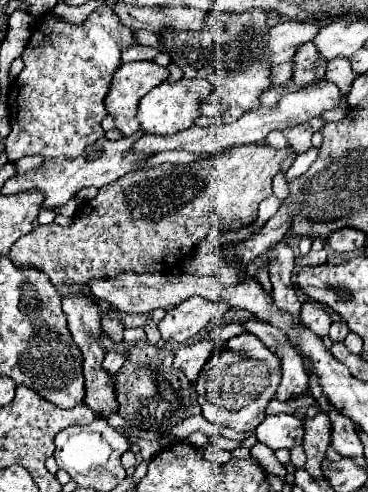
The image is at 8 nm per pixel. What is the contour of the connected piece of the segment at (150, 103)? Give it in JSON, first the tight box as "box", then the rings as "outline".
{"box":[137,78,213,136],"outline":[[[181,78],[179,82],[173,82],[173,84],[171,82],[163,82],[161,86],[153,88],[149,94],[145,94],[141,98],[139,114],[137,114],[137,118],[141,122],[141,128],[147,134],[167,136],[167,134],[175,134],[179,130],[195,126],[195,120],[201,116],[199,106],[201,106],[203,98],[207,98],[211,94],[211,90],[213,90],[213,86],[207,80]]]}

